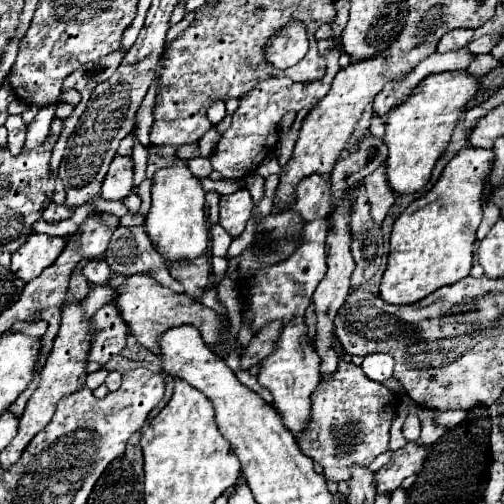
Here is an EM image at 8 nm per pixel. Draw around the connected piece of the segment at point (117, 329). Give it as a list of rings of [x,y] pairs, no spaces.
[[[106,304],[92,316],[96,334],[92,338],[92,346],[88,352],[88,360],[106,364],[112,356],[116,356],[126,342],[126,324],[122,318],[114,314],[114,306]]]

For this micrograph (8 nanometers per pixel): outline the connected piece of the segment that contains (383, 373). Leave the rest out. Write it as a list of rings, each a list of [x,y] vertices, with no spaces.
[[[366,354],[362,362],[362,370],[370,380],[384,382],[392,376],[394,358],[390,354]]]

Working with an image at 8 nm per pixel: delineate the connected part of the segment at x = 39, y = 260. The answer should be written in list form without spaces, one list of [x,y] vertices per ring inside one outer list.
[[[30,234],[30,238],[12,254],[10,270],[24,282],[30,282],[48,268],[64,248],[64,238],[48,234]]]

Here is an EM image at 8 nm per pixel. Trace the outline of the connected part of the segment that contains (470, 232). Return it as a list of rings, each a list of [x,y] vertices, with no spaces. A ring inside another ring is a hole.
[[[462,148],[442,170],[438,182],[430,192],[424,196],[430,198],[430,202],[414,212],[402,212],[392,228],[390,236],[390,254],[388,254],[388,266],[380,282],[380,296],[388,304],[414,304],[422,300],[424,296],[432,294],[434,290],[454,284],[470,274],[472,258],[474,258],[474,242],[476,242],[476,228],[482,220],[482,192],[484,192],[484,180],[488,172],[492,170],[494,154],[482,148]]]

